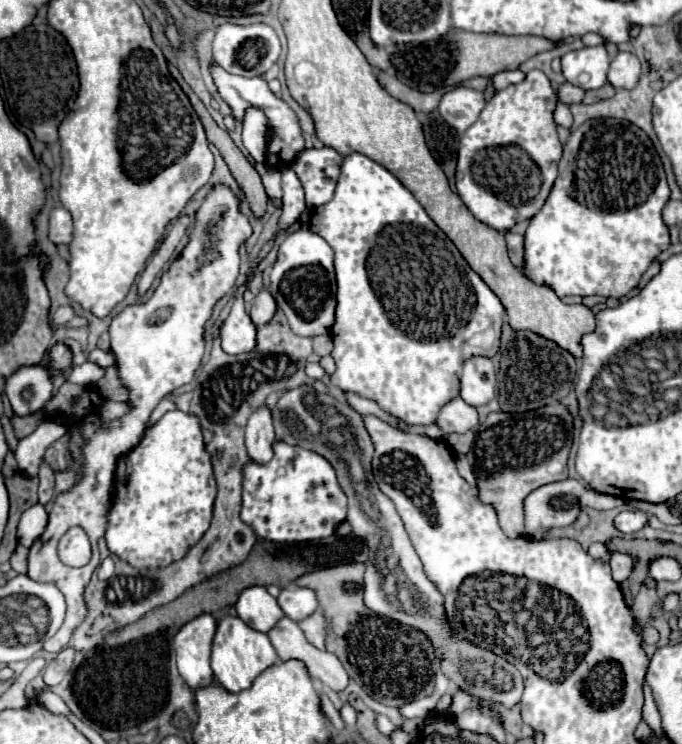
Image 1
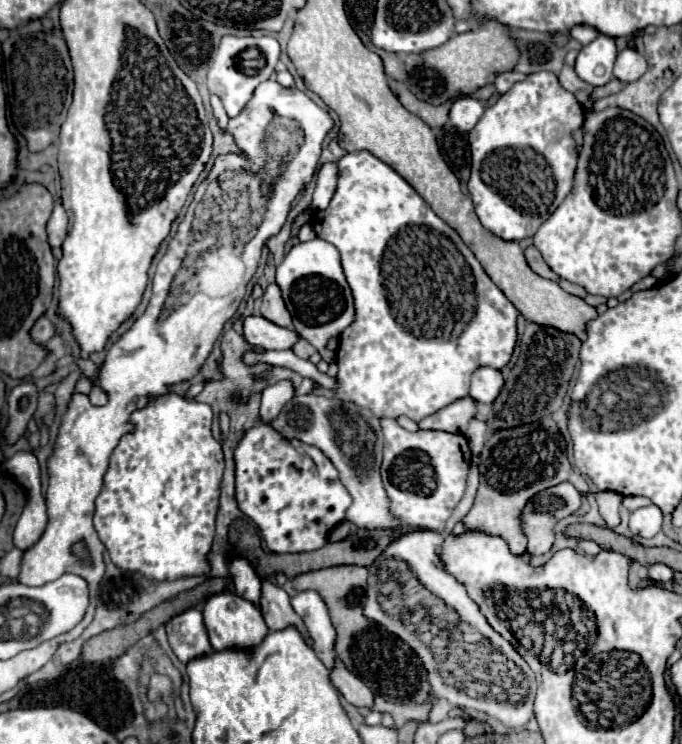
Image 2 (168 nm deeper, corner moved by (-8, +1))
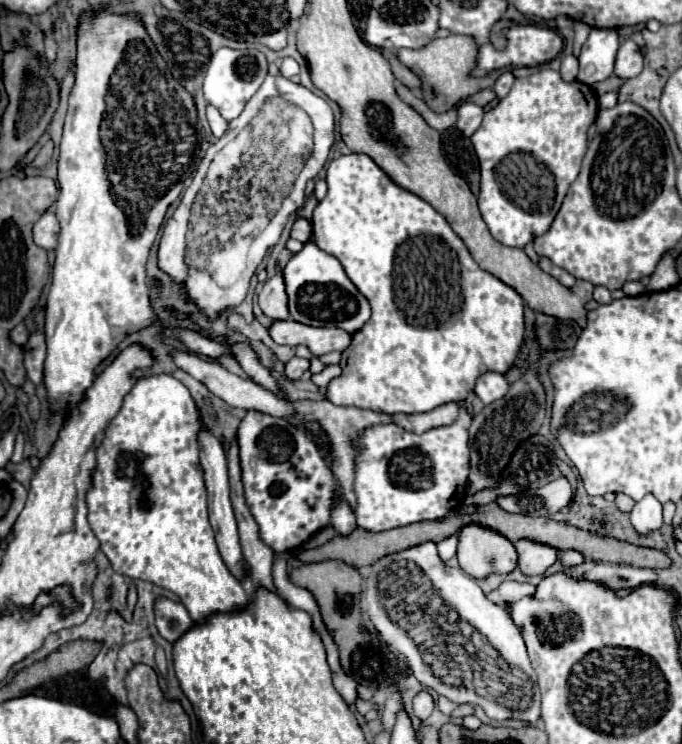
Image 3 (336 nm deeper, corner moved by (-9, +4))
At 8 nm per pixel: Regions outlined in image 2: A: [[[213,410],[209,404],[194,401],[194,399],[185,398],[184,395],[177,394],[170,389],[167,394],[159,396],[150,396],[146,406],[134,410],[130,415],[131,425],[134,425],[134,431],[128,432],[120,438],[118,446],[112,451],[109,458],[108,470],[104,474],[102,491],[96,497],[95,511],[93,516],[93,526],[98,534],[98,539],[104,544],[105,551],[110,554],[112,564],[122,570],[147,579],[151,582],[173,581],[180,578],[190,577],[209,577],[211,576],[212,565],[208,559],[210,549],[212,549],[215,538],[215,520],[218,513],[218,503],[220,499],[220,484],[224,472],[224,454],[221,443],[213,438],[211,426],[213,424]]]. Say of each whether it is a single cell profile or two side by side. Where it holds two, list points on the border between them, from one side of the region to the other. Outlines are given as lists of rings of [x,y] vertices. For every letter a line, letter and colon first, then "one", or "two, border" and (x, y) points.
A: one

